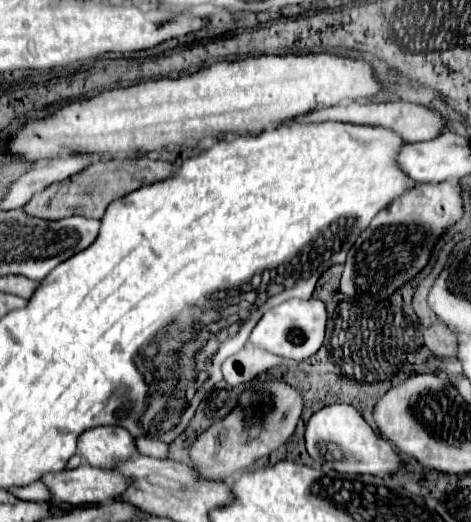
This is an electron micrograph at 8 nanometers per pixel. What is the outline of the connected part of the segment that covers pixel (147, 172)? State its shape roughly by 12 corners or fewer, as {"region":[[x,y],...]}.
{"region":[[150,157],[94,161],[36,193],[38,219],[102,219],[110,201],[164,181],[174,165]]}

